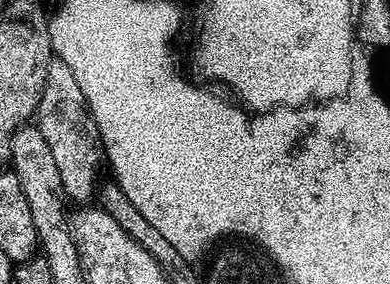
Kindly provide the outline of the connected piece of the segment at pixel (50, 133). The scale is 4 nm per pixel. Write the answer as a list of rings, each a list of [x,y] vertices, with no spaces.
[[[54,60],[48,68],[48,80],[44,84],[44,92],[40,96],[40,104],[36,111],[36,125],[40,136],[48,140],[48,148],[52,148],[52,157],[56,159],[56,168],[60,168],[60,180],[66,189],[67,199],[78,201],[78,204],[95,197],[100,185],[98,169],[104,166],[104,151],[98,136],[98,130],[94,126],[94,120],[90,117],[90,109],[84,100],[84,92],[80,92],[80,84],[76,84],[76,76],[72,76],[72,68],[68,64]]]

